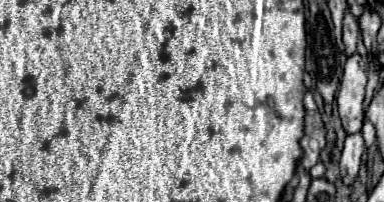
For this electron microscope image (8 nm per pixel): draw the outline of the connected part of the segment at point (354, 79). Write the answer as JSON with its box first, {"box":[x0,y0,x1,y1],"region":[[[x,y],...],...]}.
{"box":[337,53,367,133],"region":[[[353,53],[345,61],[345,71],[337,95],[339,117],[347,133],[361,131],[365,85],[367,85],[367,73],[365,73],[363,57],[359,53]]]}

